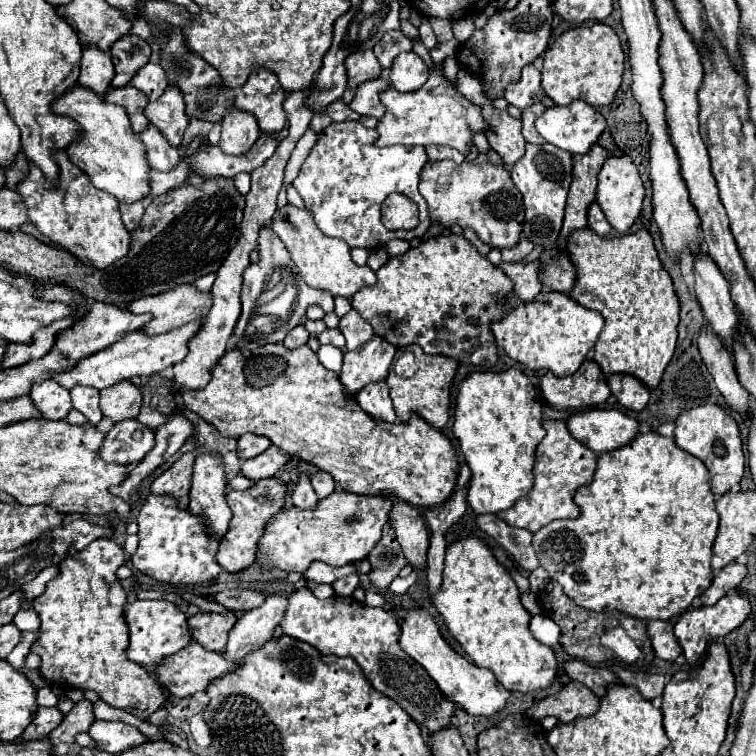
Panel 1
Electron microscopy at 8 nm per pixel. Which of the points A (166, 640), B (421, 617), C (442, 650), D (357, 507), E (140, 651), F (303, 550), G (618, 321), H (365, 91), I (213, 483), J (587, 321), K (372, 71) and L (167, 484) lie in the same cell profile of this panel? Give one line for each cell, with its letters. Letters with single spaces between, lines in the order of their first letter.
A E
B C
D F
G
H
I
J
K
L

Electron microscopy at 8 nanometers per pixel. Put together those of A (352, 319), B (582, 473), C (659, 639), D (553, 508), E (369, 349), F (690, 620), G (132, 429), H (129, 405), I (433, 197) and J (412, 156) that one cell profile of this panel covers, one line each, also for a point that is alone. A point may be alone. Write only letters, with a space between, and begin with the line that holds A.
A
B D
C
E
F
G
H
I
J

